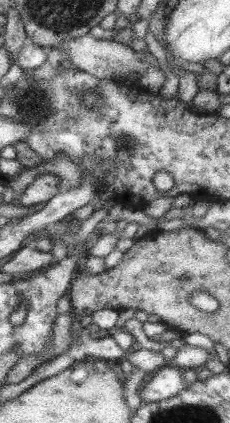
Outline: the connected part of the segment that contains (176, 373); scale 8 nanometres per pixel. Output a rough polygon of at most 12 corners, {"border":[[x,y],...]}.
{"border":[[164,365],[136,391],[143,404],[170,399],[188,385]]}

